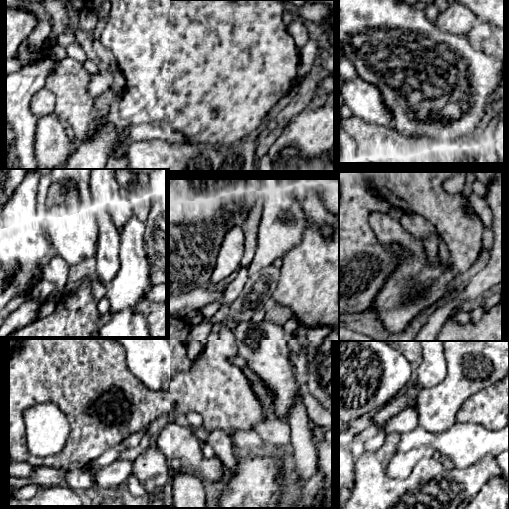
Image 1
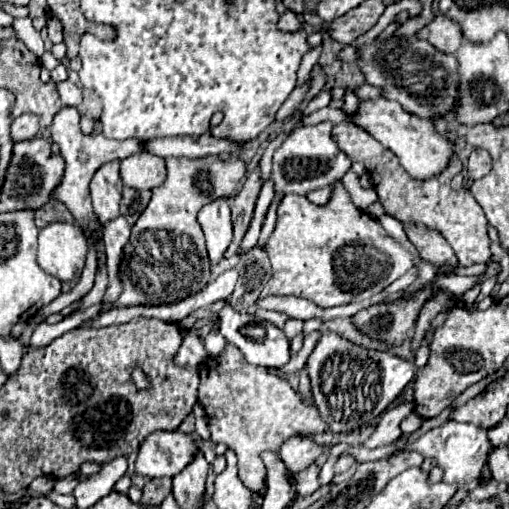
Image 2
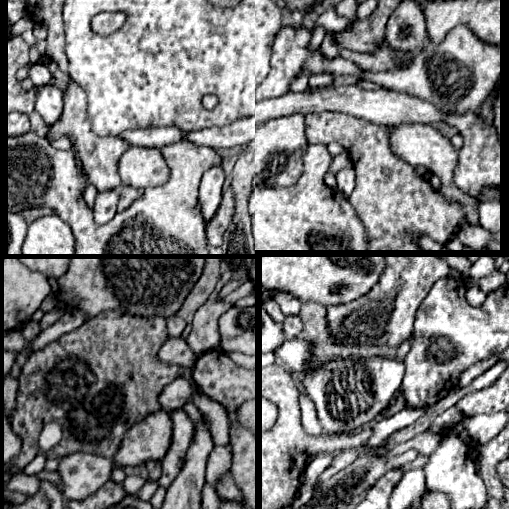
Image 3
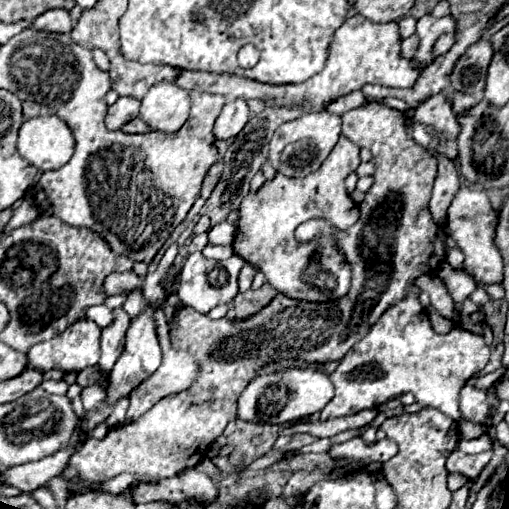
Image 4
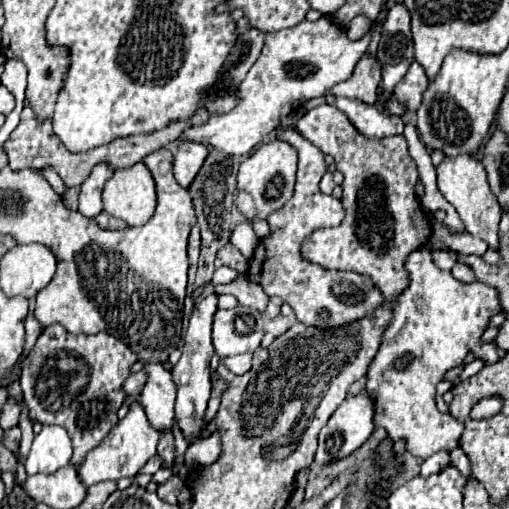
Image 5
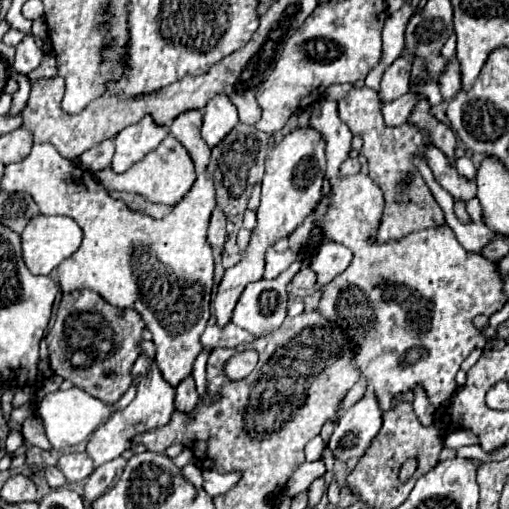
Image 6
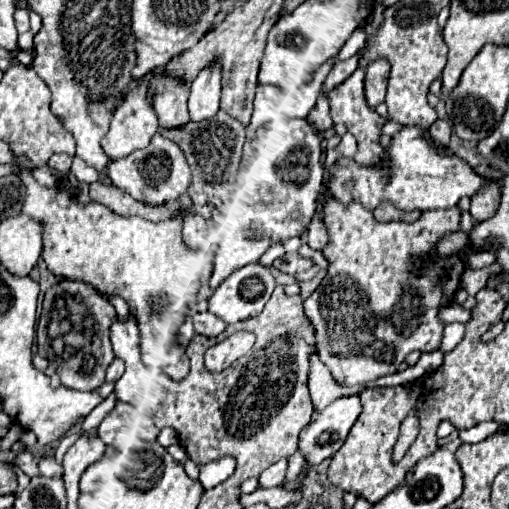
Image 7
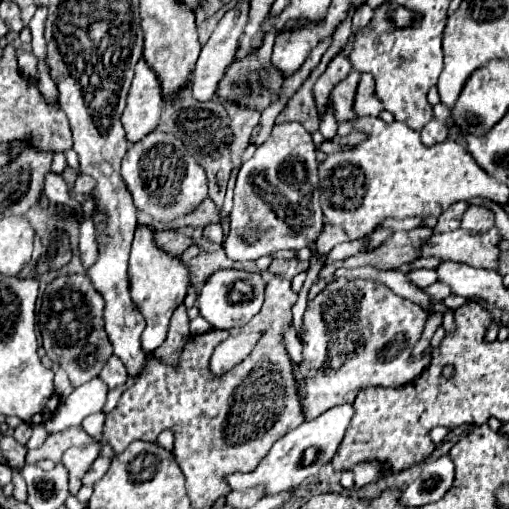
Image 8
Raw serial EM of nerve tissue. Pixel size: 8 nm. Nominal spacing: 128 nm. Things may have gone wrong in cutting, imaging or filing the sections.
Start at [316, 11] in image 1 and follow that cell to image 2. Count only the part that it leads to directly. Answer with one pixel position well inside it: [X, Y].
[331, 8]

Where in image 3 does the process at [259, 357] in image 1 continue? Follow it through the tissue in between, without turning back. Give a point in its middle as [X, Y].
[242, 331]

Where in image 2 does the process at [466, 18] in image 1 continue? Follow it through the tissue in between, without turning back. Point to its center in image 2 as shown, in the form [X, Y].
[443, 34]

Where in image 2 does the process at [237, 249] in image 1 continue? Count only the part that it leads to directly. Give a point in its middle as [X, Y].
[215, 219]

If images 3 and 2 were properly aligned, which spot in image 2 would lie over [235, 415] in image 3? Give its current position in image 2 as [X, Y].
[243, 420]

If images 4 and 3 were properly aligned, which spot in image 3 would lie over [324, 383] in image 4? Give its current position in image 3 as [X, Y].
[390, 382]

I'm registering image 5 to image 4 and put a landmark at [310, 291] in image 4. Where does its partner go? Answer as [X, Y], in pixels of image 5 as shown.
[331, 304]

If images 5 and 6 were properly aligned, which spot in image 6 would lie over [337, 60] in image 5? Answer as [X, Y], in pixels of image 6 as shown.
[373, 44]

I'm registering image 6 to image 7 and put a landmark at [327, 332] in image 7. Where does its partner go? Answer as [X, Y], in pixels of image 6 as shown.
[338, 345]

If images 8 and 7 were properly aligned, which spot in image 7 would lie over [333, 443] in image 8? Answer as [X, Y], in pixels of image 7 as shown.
[335, 439]

